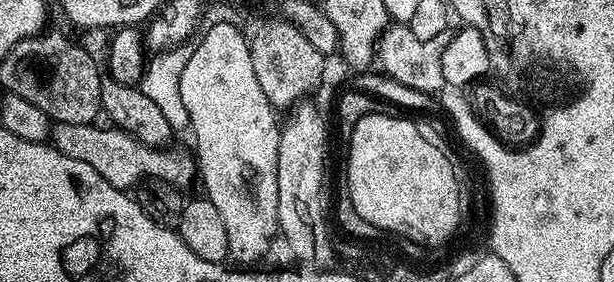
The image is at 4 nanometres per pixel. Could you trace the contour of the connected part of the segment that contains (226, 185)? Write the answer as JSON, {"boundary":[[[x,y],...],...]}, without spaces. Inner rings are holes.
{"boundary":[[[213,23],[207,26],[207,31],[203,33],[202,40],[198,44],[193,44],[190,56],[188,57],[188,65],[184,67],[184,73],[180,73],[180,101],[184,101],[184,109],[186,110],[188,116],[188,127],[192,132],[194,130],[194,147],[192,146],[193,154],[196,156],[196,171],[200,176],[200,183],[202,179],[202,187],[204,190],[205,198],[212,201],[212,205],[216,205],[216,209],[220,209],[220,217],[224,217],[224,230],[228,233],[228,249],[230,250],[229,258],[233,260],[235,264],[238,265],[254,265],[257,259],[262,259],[266,255],[266,250],[270,247],[270,242],[273,241],[274,235],[279,234],[278,229],[278,190],[276,189],[276,161],[278,160],[278,133],[280,130],[280,119],[277,119],[275,108],[271,107],[268,97],[264,97],[264,89],[260,89],[260,81],[256,81],[256,72],[252,69],[252,53],[250,52],[250,40],[244,34],[243,28],[232,25],[231,23]]]}

